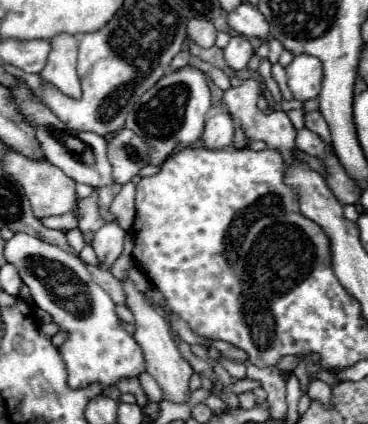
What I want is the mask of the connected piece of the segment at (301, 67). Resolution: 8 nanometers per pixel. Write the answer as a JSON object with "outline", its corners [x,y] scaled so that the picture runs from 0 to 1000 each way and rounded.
{"outline":[[[810,127],[799,142],[777,156],[783,179],[783,208],[793,212],[793,226],[804,236],[842,236],[870,222],[870,189],[875,189],[875,160],[870,142],[842,127]]]}

